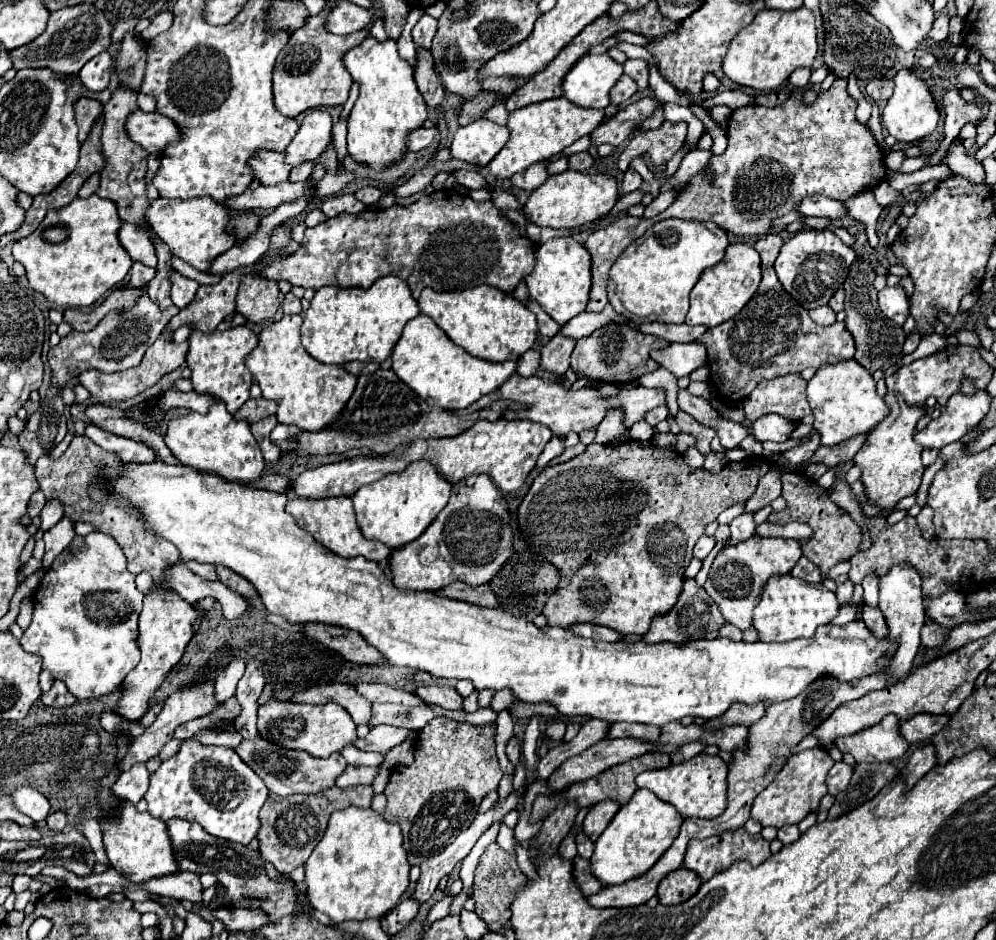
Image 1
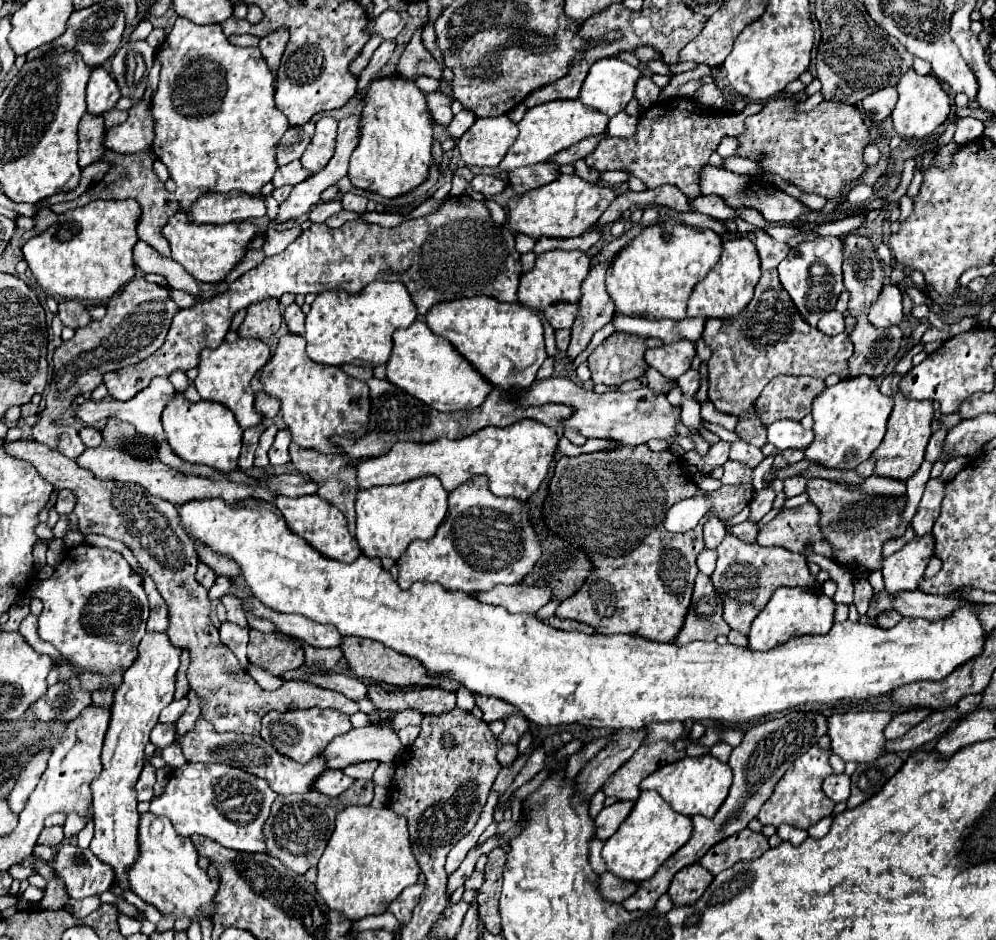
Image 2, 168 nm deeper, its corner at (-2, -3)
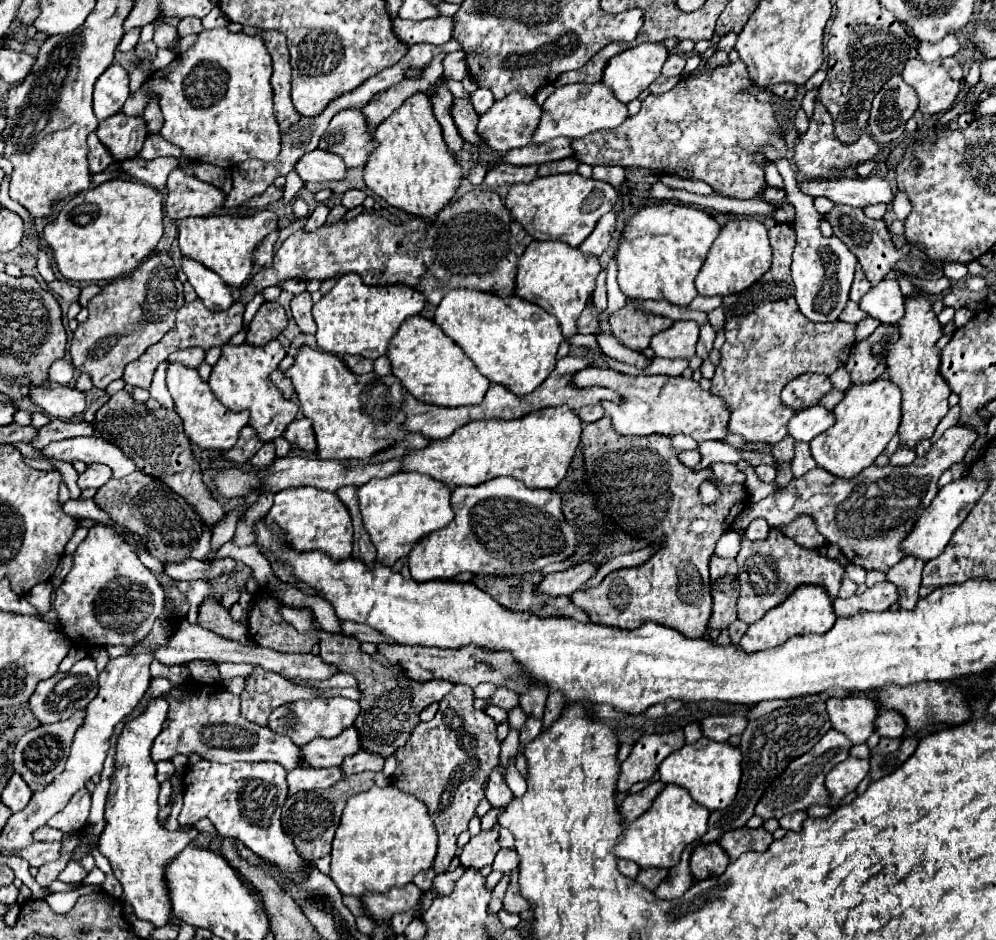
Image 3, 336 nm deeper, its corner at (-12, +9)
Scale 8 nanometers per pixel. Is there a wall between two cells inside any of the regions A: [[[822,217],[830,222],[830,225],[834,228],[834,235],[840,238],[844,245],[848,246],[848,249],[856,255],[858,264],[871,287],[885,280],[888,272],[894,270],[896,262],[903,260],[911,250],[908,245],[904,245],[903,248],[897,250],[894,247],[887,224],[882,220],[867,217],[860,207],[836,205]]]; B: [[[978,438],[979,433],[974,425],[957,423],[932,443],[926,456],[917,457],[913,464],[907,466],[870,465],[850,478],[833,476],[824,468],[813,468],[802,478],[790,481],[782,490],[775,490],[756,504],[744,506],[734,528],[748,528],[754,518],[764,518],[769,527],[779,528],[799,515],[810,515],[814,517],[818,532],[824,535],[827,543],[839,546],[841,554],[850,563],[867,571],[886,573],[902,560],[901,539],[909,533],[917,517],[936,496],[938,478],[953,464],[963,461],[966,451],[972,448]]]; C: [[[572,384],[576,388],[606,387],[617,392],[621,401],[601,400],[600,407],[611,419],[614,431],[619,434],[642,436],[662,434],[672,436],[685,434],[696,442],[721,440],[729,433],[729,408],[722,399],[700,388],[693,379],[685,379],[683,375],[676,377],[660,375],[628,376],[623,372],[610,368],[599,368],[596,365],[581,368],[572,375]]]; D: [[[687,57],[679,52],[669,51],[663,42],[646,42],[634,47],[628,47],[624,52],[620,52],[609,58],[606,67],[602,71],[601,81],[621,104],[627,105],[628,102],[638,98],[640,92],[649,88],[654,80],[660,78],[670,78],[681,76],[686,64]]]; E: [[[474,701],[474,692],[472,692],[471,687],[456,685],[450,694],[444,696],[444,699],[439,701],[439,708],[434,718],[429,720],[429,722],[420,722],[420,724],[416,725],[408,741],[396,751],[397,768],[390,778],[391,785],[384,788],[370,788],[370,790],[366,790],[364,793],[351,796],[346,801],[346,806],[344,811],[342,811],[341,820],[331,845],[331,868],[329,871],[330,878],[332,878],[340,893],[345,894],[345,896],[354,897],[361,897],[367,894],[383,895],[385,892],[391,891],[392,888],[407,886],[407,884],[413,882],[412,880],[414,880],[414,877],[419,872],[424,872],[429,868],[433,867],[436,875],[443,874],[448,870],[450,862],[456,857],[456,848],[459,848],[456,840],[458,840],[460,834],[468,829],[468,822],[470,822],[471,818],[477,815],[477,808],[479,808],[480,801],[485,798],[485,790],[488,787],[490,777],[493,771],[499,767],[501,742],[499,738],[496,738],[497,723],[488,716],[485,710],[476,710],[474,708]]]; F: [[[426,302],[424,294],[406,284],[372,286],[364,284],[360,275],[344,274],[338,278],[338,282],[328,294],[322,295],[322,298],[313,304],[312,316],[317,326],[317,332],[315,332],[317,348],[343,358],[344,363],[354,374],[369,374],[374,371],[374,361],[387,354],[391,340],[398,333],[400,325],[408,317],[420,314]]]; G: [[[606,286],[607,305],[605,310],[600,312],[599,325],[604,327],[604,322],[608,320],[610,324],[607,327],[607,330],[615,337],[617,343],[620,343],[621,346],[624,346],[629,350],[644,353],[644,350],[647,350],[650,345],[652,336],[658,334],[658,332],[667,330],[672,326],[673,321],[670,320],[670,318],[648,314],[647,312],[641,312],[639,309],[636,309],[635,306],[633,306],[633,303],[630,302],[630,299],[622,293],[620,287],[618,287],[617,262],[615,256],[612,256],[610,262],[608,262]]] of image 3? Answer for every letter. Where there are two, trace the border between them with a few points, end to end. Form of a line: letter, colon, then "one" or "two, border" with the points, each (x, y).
A: one
B: one
C: one
D: two, border (669, 51), (660, 70), (661, 77)
E: two, border (391, 785), (411, 793), (425, 805), (437, 835), (436, 853), (432, 862), (433, 866)
F: two, border (342, 357), (345, 354), (358, 354), (373, 361)
G: two, border (629, 301), (620, 309), (614, 311), (608, 317), (609, 320)

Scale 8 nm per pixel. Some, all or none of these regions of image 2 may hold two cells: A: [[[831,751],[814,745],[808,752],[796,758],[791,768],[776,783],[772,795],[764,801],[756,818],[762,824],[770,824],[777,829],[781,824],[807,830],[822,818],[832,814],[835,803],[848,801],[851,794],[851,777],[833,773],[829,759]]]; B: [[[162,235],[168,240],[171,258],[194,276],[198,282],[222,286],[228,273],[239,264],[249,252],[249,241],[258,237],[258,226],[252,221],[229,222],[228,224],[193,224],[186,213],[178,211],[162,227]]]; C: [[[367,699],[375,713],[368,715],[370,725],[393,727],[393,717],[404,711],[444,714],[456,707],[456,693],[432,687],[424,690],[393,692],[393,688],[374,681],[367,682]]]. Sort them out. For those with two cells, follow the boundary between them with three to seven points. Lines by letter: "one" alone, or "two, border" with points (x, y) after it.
A: two, border (833, 773), (822, 781), (821, 789), (835, 802)
B: one
C: one

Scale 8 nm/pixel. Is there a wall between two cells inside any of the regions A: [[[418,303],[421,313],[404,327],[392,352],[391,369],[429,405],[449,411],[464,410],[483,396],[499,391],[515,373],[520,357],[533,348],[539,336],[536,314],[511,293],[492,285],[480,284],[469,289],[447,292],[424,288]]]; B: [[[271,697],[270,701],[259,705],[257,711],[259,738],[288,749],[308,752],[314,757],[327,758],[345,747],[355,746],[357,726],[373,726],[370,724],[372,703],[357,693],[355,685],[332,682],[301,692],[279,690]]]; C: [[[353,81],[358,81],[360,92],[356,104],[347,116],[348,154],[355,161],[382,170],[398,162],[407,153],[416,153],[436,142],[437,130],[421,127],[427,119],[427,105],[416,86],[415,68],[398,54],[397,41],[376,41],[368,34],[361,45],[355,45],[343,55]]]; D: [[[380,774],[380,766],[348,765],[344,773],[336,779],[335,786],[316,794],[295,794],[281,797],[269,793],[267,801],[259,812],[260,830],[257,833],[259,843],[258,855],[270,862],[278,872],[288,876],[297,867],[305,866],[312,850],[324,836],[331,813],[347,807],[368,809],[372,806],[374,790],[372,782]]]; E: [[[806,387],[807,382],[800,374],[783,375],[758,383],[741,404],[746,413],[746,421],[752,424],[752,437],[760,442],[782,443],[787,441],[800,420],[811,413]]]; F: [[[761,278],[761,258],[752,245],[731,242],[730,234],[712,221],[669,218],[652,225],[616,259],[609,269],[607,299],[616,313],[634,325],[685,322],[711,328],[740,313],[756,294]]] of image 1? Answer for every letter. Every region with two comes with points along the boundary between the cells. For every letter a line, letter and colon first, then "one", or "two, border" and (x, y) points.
A: two, border (421, 312), (427, 314), (454, 342), (474, 356), (491, 361), (518, 360)
B: two, border (272, 698), (309, 703), (335, 702), (350, 715), (357, 725)
C: two, border (420, 126), (413, 128), (405, 136), (404, 146), (407, 150)
D: two, border (370, 785), (360, 783), (344, 787), (335, 786)
E: two, border (751, 422), (763, 414), (777, 413), (795, 425)
F: two, border (731, 242), (722, 258), (709, 266), (690, 290), (685, 321)

